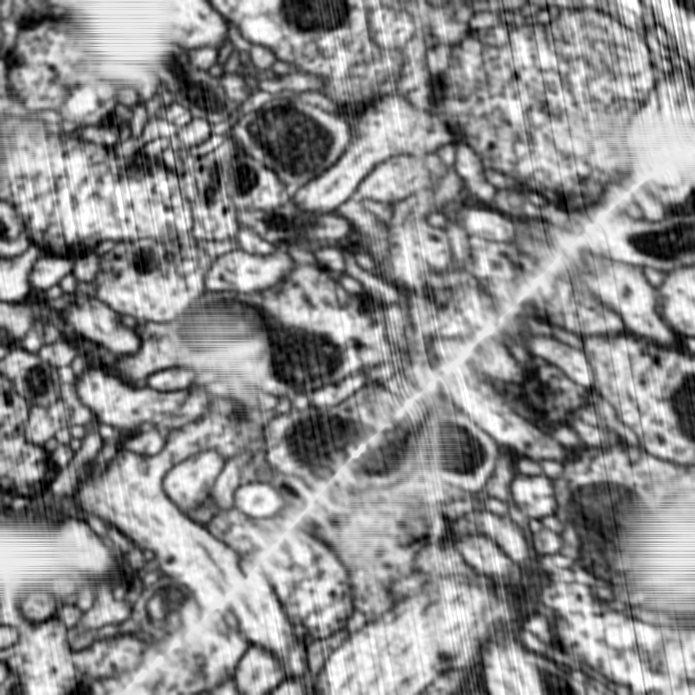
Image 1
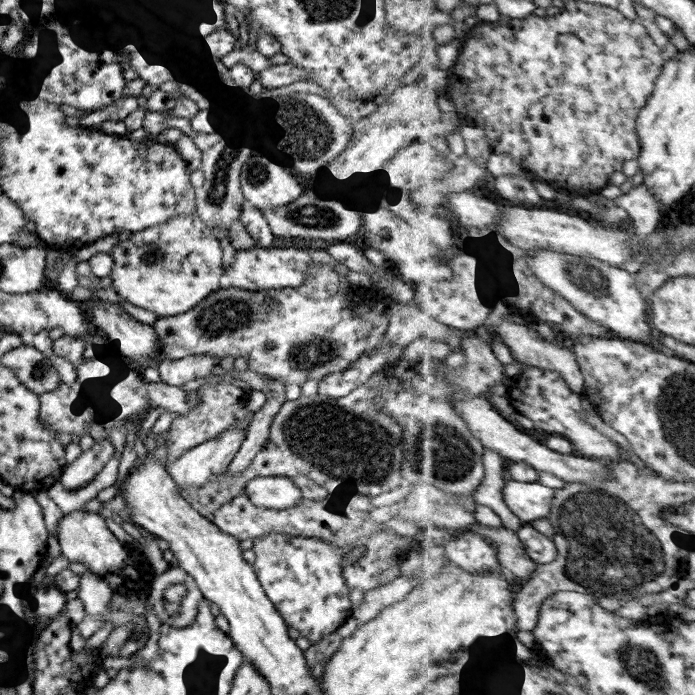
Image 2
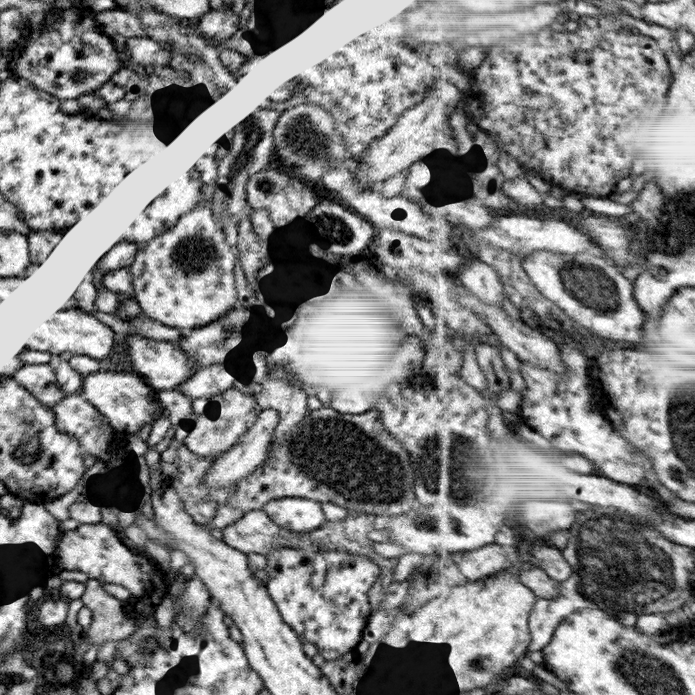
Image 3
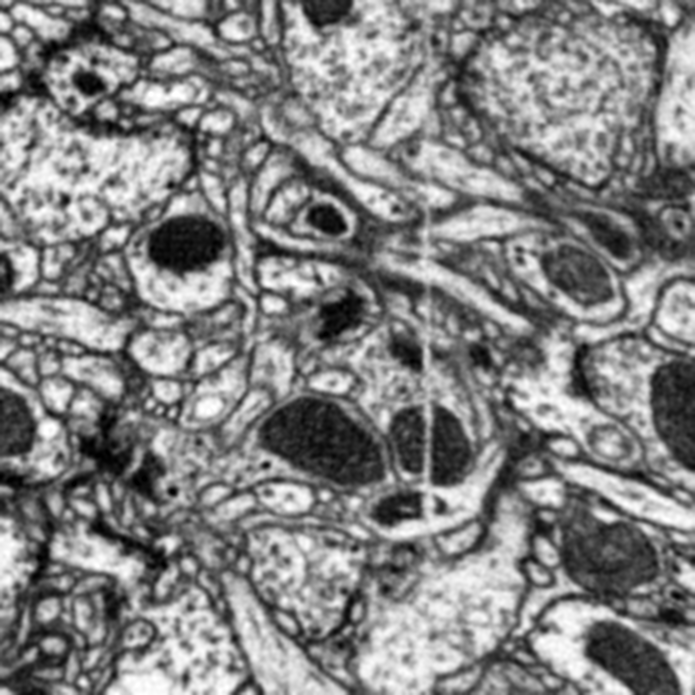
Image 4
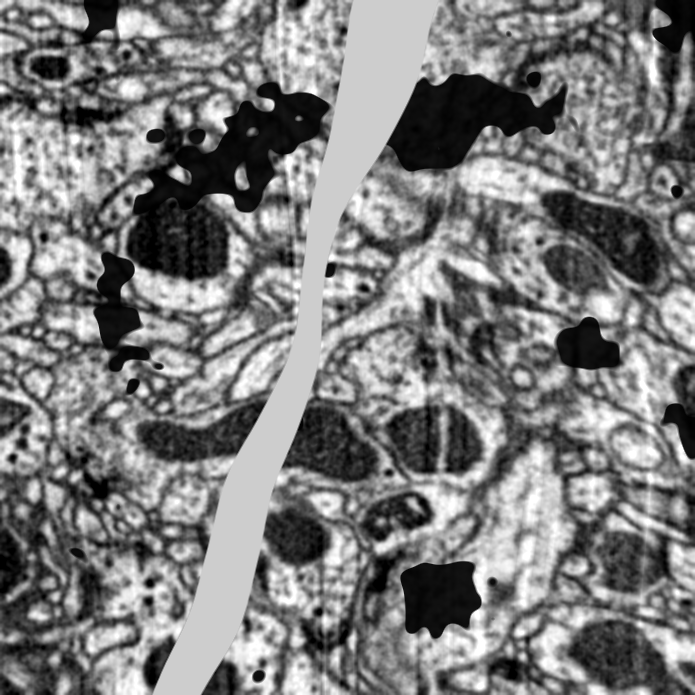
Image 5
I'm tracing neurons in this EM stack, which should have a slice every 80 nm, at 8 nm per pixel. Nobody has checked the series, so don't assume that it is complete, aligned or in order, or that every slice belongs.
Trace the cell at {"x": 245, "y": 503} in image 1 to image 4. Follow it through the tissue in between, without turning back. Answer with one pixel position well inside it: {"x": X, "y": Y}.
{"x": 286, "y": 499}

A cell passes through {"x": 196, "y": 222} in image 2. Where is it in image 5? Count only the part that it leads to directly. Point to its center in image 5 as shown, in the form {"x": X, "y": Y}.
{"x": 183, "y": 255}

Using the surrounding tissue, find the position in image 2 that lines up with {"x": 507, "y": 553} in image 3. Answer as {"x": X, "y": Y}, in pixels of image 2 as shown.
{"x": 492, "y": 535}

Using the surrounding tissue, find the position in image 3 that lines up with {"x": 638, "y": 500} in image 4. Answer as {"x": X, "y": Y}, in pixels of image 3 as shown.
{"x": 653, "y": 518}

